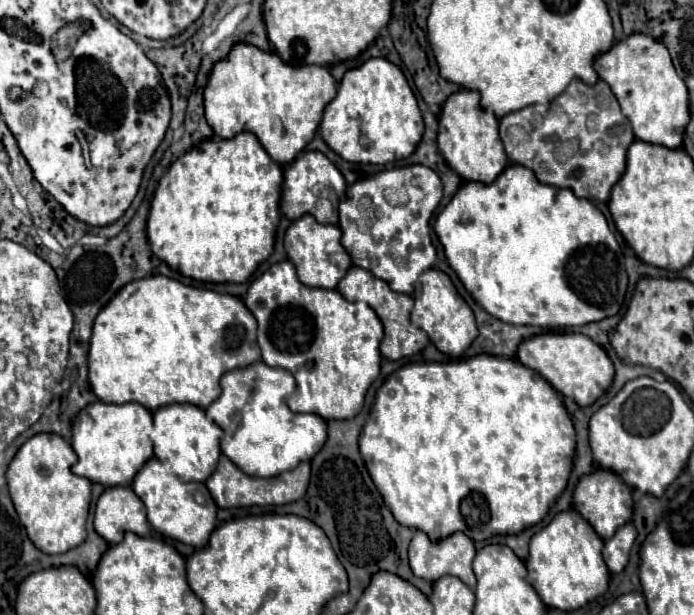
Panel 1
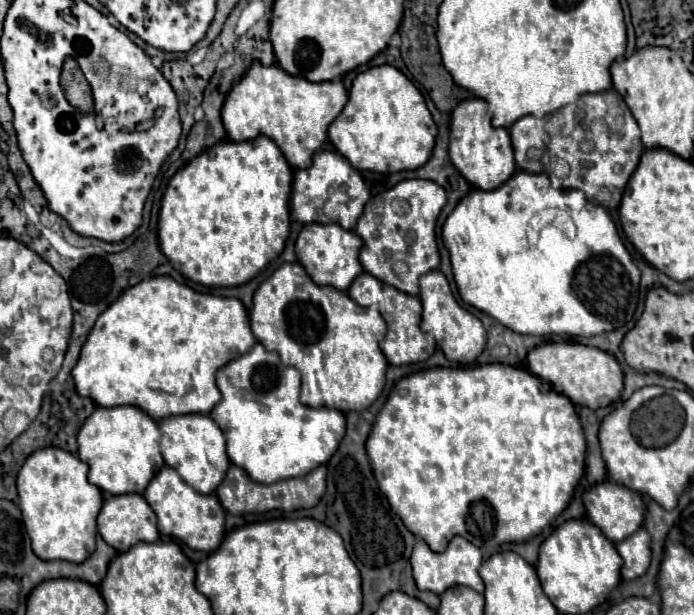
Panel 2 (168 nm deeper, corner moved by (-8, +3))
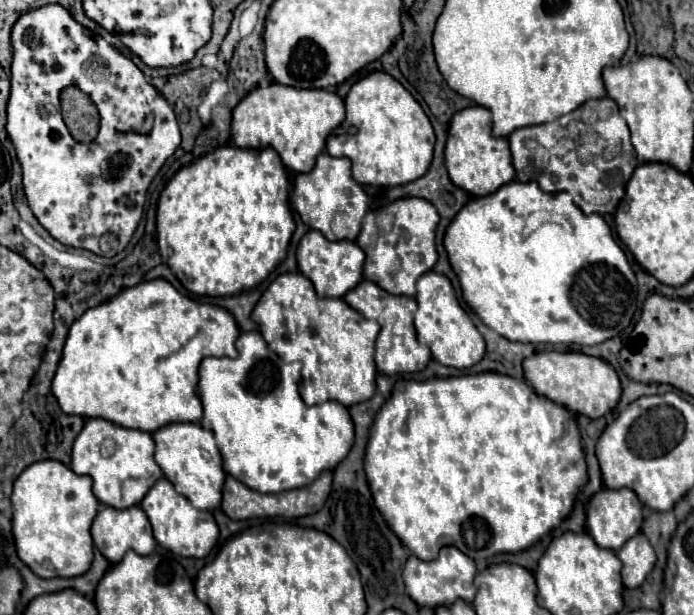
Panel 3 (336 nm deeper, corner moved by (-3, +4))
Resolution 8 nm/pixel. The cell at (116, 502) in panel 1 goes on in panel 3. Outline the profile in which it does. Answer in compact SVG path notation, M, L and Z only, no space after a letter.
M103 506L93 520L91 536L93 536L93 542L99 548L99 552L105 554L105 558L111 564L121 562L121 558L125 556L127 550L135 550L137 554L147 556L157 548L157 542L153 538L151 526L149 526L149 518L145 518L145 512L139 506L133 506L133 508L127 508L127 510L115 510L115 508Z

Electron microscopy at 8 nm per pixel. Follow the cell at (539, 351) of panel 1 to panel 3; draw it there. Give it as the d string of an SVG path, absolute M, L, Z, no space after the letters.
M537 352L533 358L525 358L523 370L525 380L539 396L593 420L611 412L621 398L619 376L613 366L601 358L579 352Z

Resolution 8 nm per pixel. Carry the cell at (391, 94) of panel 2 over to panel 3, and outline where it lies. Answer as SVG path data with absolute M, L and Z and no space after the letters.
M373 72L361 78L345 98L347 134L333 136L327 152L335 158L351 160L351 176L369 186L401 186L421 178L433 160L435 134L419 102L389 74Z

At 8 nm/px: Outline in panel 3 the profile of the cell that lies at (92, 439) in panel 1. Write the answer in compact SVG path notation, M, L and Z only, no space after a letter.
M101 418L85 420L81 434L75 438L71 454L71 470L93 478L93 492L97 500L115 510L137 506L149 488L163 476L153 458L155 442L149 432L121 428Z

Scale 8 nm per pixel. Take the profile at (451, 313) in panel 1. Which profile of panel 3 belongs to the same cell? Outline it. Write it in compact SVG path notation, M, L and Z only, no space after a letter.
M425 272L417 280L415 300L417 300L417 312L415 312L417 340L429 346L433 360L437 360L443 366L463 370L463 368L471 368L483 358L485 340L481 338L479 330L471 322L467 312L461 308L455 296L455 288L447 276L437 274L437 272Z

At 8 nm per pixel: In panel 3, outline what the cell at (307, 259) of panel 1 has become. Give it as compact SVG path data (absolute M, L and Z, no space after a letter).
M309 230L299 242L297 264L299 272L313 282L319 296L343 298L363 280L365 252L355 242L329 242L323 234L317 234L317 230Z

